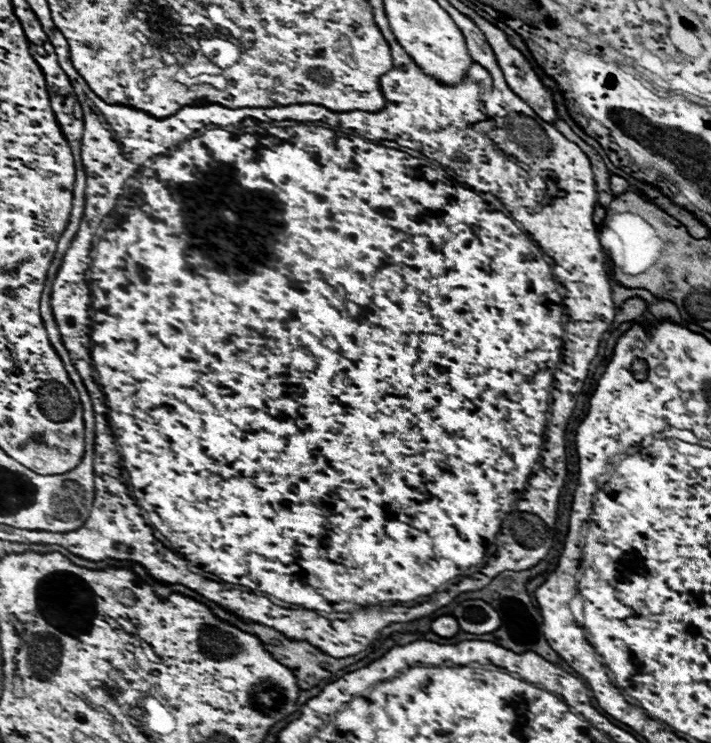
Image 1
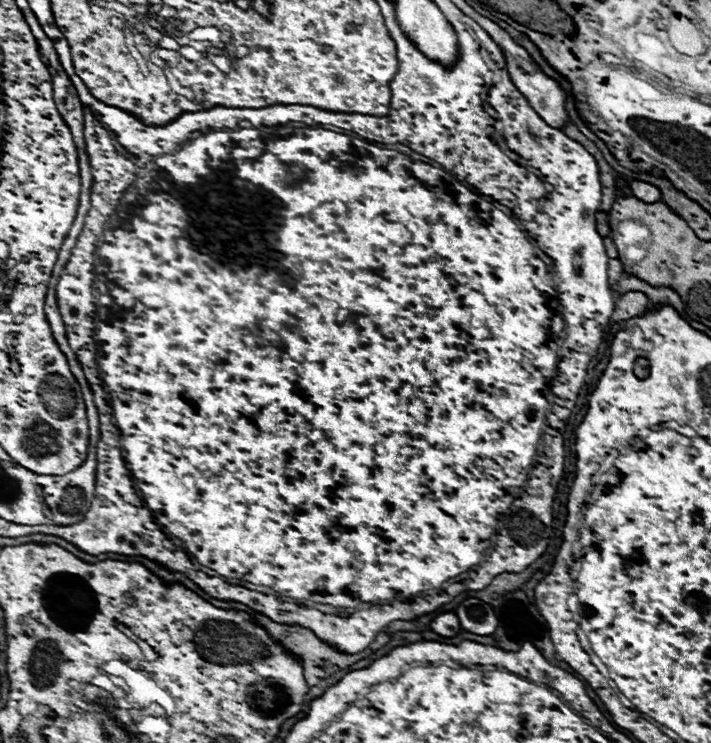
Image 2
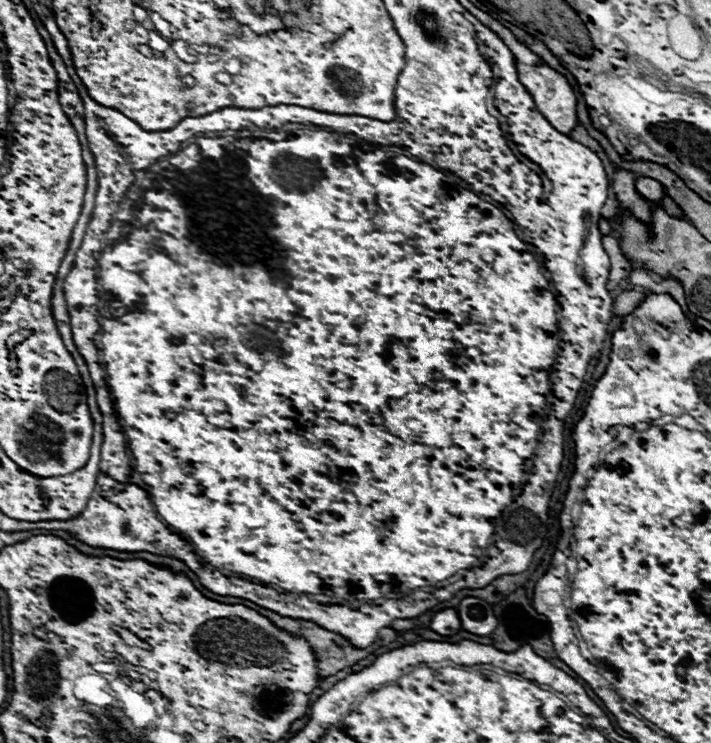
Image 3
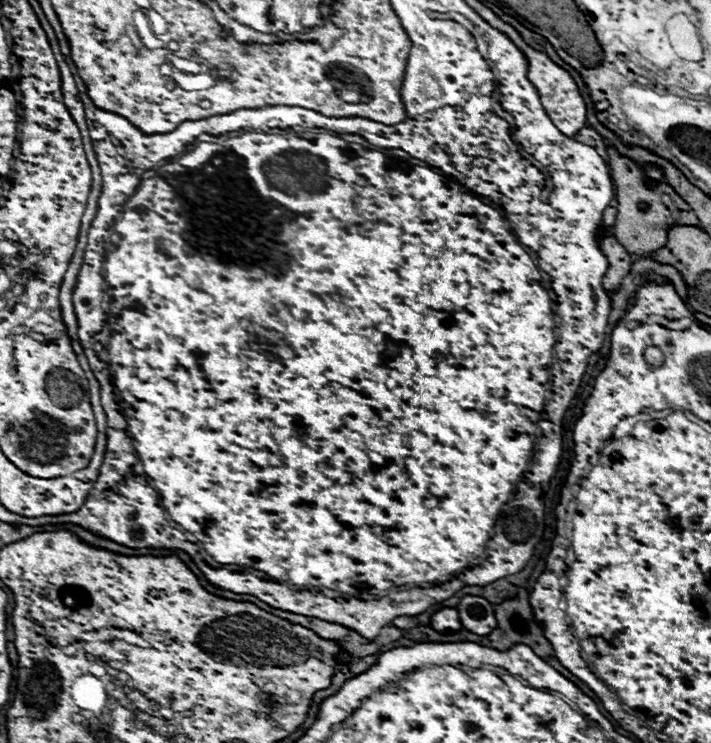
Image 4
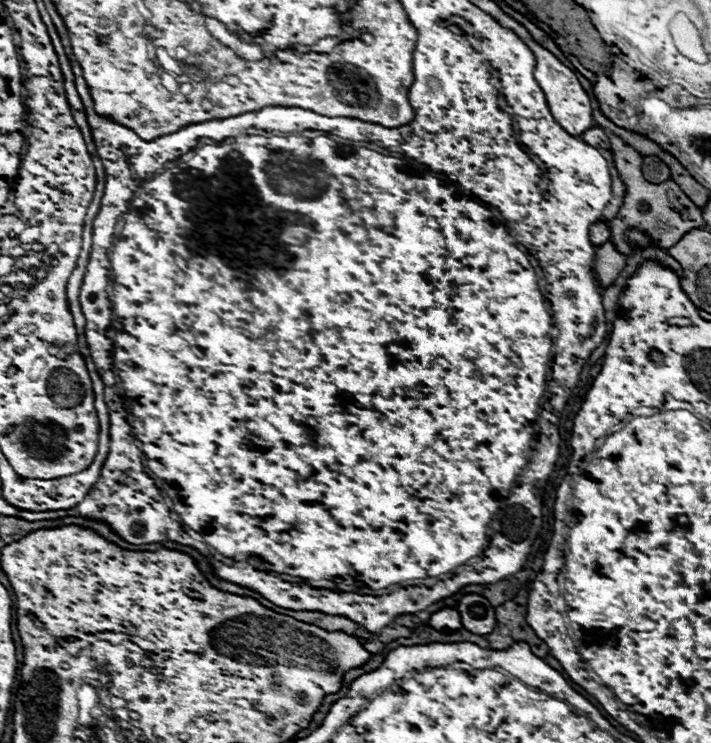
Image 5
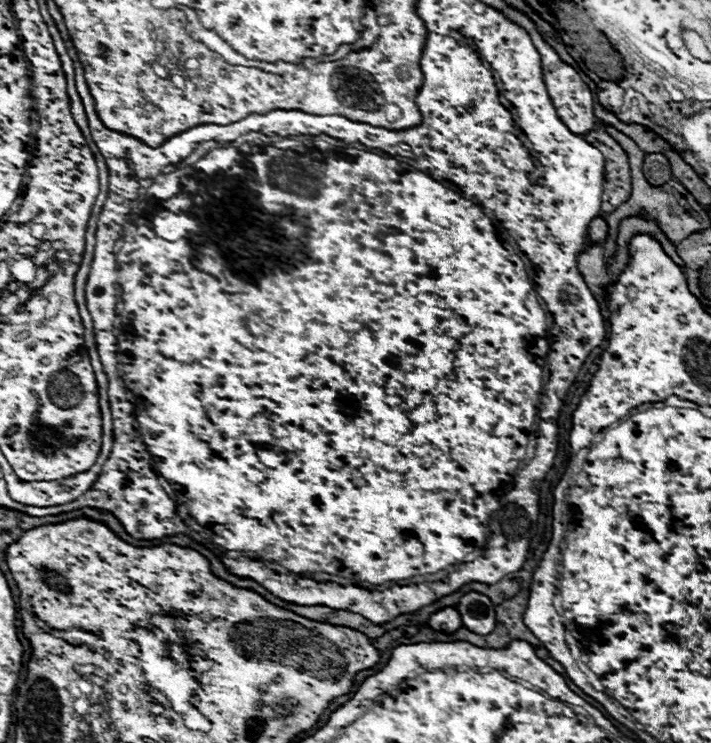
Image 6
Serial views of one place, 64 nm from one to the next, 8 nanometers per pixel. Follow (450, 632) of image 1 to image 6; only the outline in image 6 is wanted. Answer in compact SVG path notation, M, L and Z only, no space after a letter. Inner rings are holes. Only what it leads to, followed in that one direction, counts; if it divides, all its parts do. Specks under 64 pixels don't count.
M446 606L446 608L442 608L430 616L428 626L438 630L438 632L450 634L450 632L456 632L458 628L462 628L462 620L460 620L460 614L456 608Z

